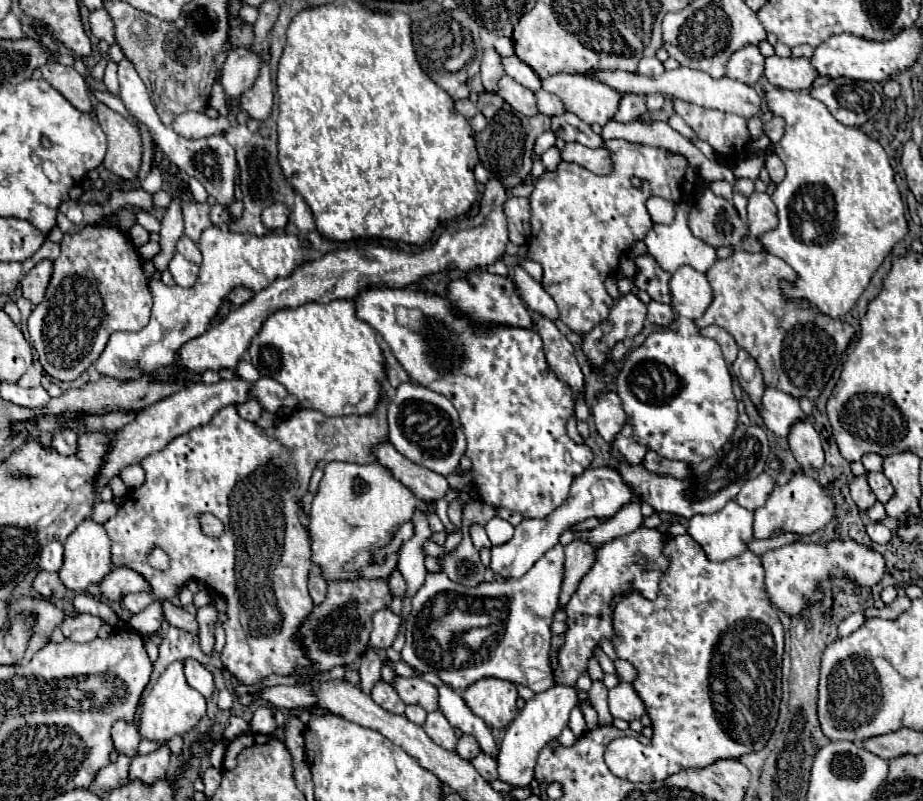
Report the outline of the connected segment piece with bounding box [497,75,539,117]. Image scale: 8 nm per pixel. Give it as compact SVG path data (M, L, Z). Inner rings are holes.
M503 75L499 79L499 91L497 95L501 95L515 111L523 113L523 115L537 115L537 103L535 103L535 93L529 91L527 87L519 85L515 79L511 79L509 75Z

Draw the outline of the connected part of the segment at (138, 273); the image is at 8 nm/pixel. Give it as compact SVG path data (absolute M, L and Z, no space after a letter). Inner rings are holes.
M85 225L79 233L65 235L61 241L61 255L53 263L53 277L43 301L29 317L29 335L39 353L39 363L59 381L75 381L87 371L103 353L109 335L115 331L139 331L149 323L151 291L143 275L143 265L137 249L117 229Z

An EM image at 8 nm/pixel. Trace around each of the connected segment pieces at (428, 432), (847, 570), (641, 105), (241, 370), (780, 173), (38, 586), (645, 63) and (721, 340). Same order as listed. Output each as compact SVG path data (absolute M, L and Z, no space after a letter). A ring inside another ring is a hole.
M403 383L393 395L389 409L389 441L413 463L427 467L443 477L453 473L465 453L465 435L455 407L443 395L415 383Z
M831 539L827 543L791 543L773 551L767 551L761 555L763 569L765 569L765 591L769 603L783 611L789 617L801 617L805 607L811 607L813 603L823 601L823 593L819 589L819 583L833 579L833 577L845 577L857 583L859 587L873 587L881 583L885 575L885 559L881 553L853 541L853 539Z
M623 95L615 119L621 121L621 123L631 123L645 111L647 111L645 95Z
M241 361L239 365L237 365L237 375L241 377L241 379L245 379L245 381L249 381L249 383L253 383L253 381L257 381L259 379L259 373L257 373L257 369L249 363L249 361Z
M771 155L771 157L767 159L765 167L767 167L767 171L769 171L769 175L771 175L771 181L773 181L775 185L785 179L785 165L781 163L781 159L779 159L777 155Z
M39 571L37 573L37 577L33 581L33 589L41 597L45 597L49 601L61 601L65 597L65 593L67 593L67 589L61 583L59 575L57 573L49 573L49 571Z
M643 57L639 61L639 67L637 67L637 73L639 75L645 75L645 77L657 77L661 75L665 69L661 65L661 61L657 57Z
M709 325L709 327L703 327L703 329L699 329L699 333L701 333L703 337L711 337L711 339L715 339L715 341L721 345L723 357L725 357L725 361L727 361L729 365L735 361L739 347L737 347L735 339L733 339L733 337L731 337L731 335L729 335L729 333L727 333L723 327Z

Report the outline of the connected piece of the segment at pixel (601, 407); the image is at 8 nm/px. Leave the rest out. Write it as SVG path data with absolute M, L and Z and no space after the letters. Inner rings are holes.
M607 391L607 393L599 395L597 403L593 405L593 417L595 417L599 435L609 443L615 439L615 435L627 421L627 415L625 415L615 391Z

